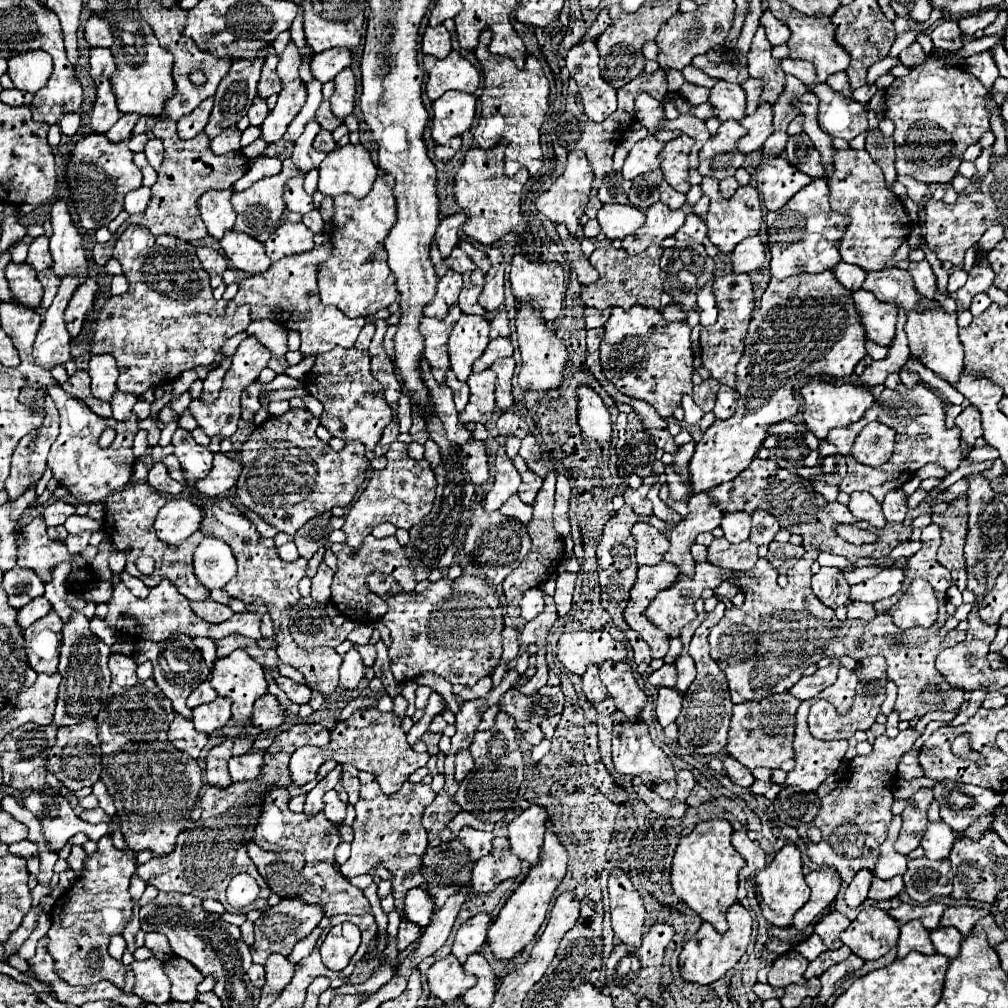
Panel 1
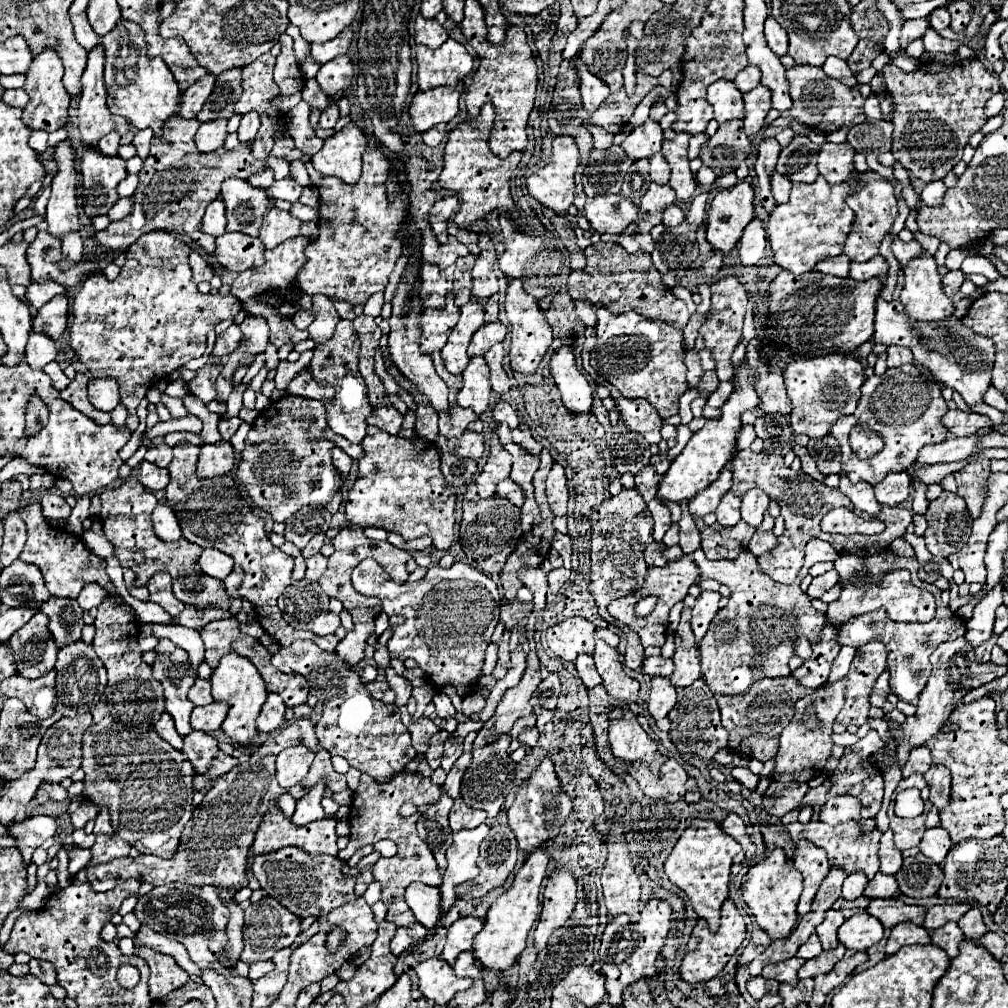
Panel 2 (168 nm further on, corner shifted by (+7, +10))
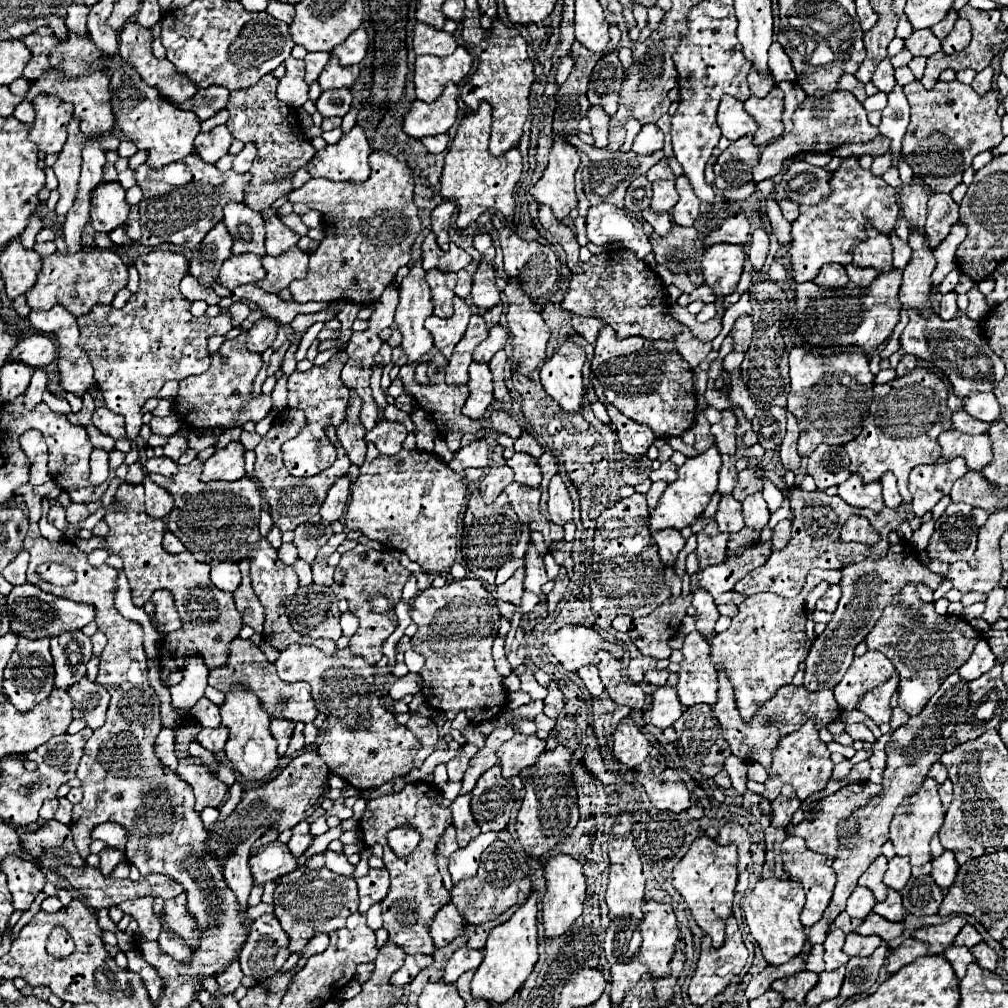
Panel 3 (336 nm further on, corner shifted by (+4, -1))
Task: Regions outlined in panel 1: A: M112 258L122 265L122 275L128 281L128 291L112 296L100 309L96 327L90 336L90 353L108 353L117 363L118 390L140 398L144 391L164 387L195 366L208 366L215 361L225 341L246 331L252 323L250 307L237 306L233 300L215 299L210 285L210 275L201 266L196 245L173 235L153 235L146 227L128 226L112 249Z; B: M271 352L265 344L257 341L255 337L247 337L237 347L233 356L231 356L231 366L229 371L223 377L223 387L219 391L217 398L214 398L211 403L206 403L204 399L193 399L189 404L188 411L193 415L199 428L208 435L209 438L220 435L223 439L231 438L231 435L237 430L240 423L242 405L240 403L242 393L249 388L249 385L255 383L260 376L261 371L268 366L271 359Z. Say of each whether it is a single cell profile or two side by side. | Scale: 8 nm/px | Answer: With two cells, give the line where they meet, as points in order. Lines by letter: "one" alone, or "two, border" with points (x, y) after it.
A: one
B: one

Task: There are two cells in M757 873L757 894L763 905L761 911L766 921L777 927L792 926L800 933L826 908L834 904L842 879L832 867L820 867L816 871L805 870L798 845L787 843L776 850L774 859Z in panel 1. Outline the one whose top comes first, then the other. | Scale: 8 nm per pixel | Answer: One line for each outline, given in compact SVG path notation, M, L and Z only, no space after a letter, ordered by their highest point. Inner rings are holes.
M787 843L776 850L774 859L757 873L757 894L763 905L761 911L766 921L777 927L792 926L793 915L810 899L810 887L805 882L803 857L798 845Z
M832 867L805 871L805 882L810 887L810 899L793 915L792 928L800 933L826 908L834 904L842 879Z

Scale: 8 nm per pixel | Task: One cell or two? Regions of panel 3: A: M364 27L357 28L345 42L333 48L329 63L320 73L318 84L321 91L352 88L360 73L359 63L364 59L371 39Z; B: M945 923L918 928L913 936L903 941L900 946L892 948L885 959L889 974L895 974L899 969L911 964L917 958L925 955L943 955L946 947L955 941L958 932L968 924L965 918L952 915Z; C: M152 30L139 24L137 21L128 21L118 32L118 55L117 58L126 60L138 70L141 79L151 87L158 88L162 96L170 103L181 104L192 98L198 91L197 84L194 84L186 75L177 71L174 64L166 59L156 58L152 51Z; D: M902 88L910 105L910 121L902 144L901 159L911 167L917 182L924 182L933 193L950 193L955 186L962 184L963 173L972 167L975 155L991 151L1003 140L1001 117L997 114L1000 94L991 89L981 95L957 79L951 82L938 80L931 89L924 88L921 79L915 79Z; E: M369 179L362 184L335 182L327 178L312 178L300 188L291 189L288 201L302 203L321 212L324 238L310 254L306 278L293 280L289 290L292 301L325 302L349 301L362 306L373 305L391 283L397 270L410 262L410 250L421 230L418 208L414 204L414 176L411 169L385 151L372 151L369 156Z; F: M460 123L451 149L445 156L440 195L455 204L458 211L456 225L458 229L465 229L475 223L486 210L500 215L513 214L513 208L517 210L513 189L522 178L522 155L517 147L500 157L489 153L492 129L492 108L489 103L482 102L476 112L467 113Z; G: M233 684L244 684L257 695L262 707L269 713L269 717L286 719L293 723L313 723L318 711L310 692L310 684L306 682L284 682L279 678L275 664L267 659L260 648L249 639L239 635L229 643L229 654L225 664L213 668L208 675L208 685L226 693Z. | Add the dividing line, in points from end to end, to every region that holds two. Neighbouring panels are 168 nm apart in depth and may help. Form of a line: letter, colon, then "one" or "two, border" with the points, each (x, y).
A: two, border (330, 57), (333, 56), (342, 65), (357, 65)
B: two, border (912, 937), (920, 939), (927, 944), (928, 954)
C: one
D: one
E: one
F: one
G: one

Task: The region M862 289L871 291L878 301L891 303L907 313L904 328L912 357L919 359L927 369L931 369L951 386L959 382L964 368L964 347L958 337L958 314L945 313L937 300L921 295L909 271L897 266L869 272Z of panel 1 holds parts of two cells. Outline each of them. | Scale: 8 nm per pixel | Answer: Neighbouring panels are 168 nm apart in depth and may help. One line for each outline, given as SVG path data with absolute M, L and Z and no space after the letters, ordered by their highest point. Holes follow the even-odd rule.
M897 266L869 272L862 289L871 291L878 301L891 303L905 313L915 311L920 314L941 308L937 300L927 299L917 291L908 270Z
M942 308L925 312L907 313L905 333L909 342L911 356L919 359L927 369L947 381L951 386L959 382L964 368L964 347L958 337L958 314L947 314Z

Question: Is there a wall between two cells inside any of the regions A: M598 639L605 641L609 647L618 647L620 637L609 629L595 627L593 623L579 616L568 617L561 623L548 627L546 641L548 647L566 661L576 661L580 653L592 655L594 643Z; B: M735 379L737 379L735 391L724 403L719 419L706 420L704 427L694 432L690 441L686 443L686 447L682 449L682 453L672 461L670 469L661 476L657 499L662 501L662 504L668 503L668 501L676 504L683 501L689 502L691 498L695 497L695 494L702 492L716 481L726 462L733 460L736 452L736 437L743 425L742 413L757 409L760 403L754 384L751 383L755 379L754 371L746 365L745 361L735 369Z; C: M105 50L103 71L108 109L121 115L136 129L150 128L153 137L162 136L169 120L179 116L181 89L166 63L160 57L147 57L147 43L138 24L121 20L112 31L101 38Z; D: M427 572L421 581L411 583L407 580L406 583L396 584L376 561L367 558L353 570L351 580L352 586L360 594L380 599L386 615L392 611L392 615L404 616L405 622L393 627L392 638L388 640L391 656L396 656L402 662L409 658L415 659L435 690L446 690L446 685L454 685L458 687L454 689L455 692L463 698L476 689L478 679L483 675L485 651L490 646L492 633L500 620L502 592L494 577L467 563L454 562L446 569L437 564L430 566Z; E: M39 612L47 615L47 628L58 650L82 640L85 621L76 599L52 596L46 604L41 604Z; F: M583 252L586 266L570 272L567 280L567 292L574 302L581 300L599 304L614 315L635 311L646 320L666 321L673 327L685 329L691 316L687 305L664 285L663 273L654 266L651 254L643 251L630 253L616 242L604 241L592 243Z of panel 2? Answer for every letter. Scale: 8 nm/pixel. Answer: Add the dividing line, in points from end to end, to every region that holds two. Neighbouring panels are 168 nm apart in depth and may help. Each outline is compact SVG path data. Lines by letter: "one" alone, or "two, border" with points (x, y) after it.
A: one
B: one
C: one
D: one
E: one
F: one

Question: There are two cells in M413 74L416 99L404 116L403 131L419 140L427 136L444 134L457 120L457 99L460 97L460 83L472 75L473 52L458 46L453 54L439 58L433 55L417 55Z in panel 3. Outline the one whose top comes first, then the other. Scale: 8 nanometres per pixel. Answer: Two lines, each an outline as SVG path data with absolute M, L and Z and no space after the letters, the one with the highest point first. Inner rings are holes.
M458 46L453 54L439 58L433 55L417 55L415 70L413 74L414 86L416 88L416 99L422 102L434 102L438 96L441 96L442 90L446 84L453 83L461 86L459 82L468 79L472 75L473 52L463 46Z
M449 83L434 102L415 100L404 116L403 131L419 140L447 133L457 120L458 97L460 86Z

